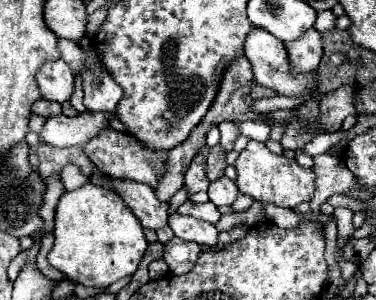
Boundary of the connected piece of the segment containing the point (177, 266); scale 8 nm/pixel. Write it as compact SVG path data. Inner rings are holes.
M172 238L168 244L164 244L164 262L176 276L190 272L190 268L194 266L194 258L198 258L198 254L200 248L196 242Z

